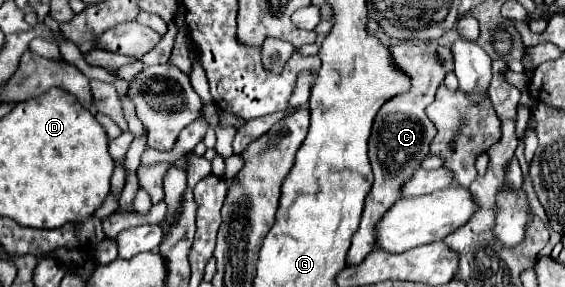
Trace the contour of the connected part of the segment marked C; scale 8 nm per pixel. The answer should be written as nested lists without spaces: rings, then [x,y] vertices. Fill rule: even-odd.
[[[405,41],[399,45],[391,45],[389,55],[393,65],[411,79],[411,89],[391,97],[381,107],[381,111],[373,121],[373,131],[369,137],[369,161],[373,167],[375,181],[369,195],[365,197],[361,223],[351,241],[347,265],[359,263],[369,251],[377,249],[373,247],[373,227],[377,219],[381,219],[381,215],[401,197],[401,183],[405,183],[405,179],[409,179],[409,175],[413,175],[413,171],[419,169],[421,161],[427,157],[429,143],[433,139],[433,133],[437,131],[429,121],[429,117],[425,115],[425,107],[433,103],[435,91],[443,83],[447,71],[453,71],[453,59],[449,55],[449,47],[441,47],[435,41],[429,43]]]

